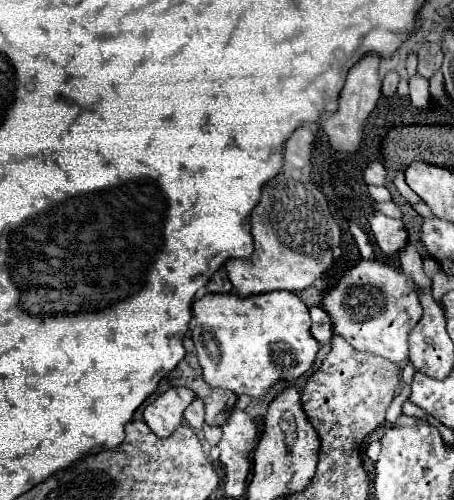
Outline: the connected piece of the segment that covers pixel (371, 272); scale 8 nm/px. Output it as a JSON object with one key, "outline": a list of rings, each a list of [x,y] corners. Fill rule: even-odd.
{"outline":[[[361,260],[355,268],[347,270],[335,288],[325,290],[321,306],[331,316],[335,332],[349,340],[353,348],[373,352],[397,364],[407,360],[409,332],[423,316],[415,282],[403,272],[391,270],[386,263],[373,260]]]}

